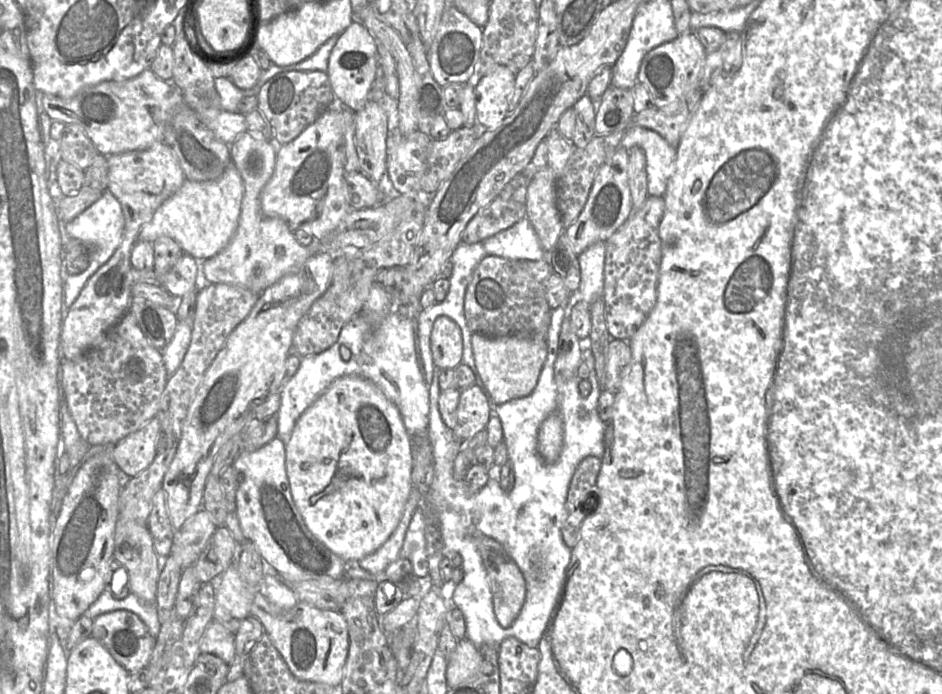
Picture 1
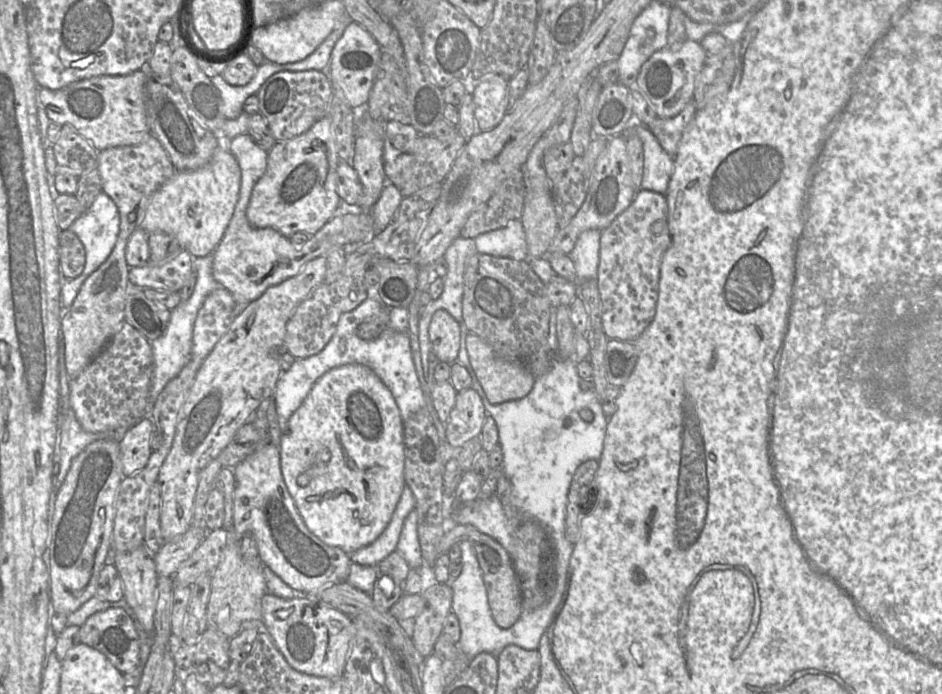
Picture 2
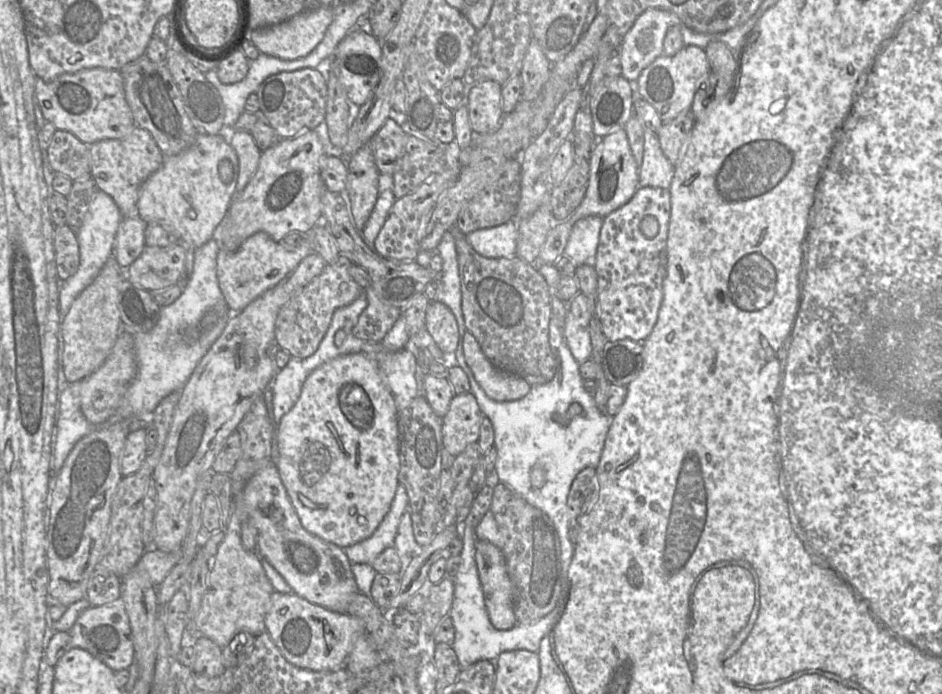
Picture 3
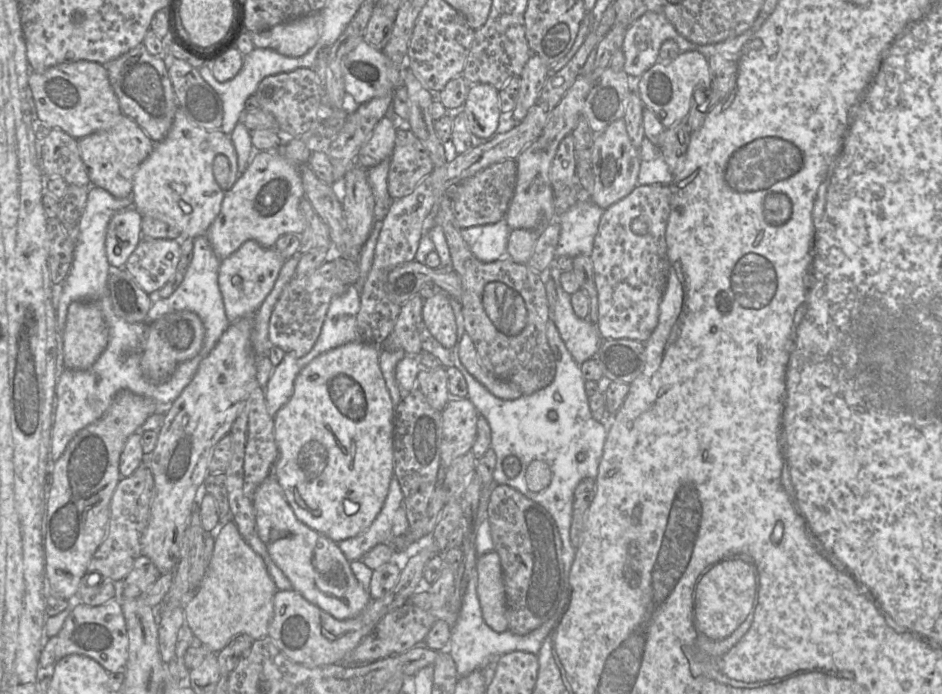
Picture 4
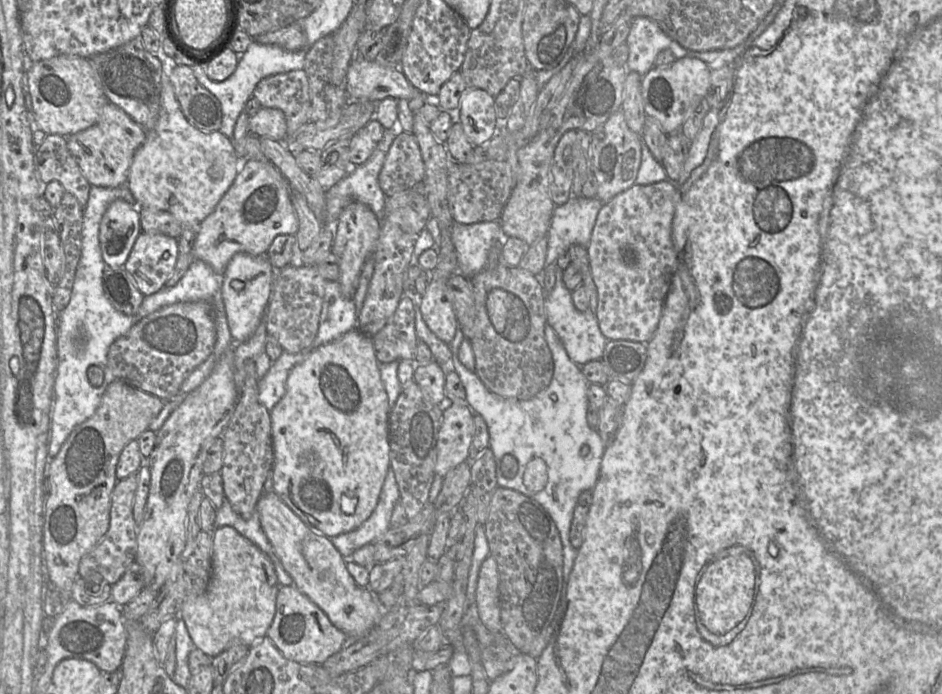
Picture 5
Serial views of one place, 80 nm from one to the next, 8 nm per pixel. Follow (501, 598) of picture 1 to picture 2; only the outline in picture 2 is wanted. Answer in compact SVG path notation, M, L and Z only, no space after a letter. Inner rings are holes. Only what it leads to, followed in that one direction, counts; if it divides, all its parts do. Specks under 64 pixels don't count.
M463 524L456 525L444 532L439 543L439 556L442 554L448 555L451 546L462 541L468 541L474 547L495 623L500 628L510 628L519 619L523 610L523 603L520 582L508 552L492 537L480 532L470 524Z

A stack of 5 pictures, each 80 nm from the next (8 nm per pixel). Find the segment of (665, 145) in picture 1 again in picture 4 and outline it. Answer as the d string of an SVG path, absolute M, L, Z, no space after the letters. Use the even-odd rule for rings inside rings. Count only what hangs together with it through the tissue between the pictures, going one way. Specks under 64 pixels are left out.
M644 137L639 151L638 185L670 185L674 175L665 162L658 146L654 145L647 137Z

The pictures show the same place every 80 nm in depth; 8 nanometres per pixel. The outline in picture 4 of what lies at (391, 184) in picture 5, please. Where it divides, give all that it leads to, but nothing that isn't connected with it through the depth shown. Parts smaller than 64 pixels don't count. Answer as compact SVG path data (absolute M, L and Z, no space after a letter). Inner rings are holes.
M397 130L387 190L392 200L410 194L435 169L430 155L410 130Z

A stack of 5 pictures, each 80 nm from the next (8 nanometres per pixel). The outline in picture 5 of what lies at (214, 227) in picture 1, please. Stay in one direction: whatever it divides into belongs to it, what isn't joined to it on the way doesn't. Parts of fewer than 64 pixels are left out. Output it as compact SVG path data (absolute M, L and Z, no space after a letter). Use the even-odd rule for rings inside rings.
M167 64L161 78L160 110L154 127L147 131L145 142L134 155L127 185L142 206L172 214L183 227L197 227L211 214L234 182L240 168L240 158L234 143L220 130L203 132L185 118L167 75Z

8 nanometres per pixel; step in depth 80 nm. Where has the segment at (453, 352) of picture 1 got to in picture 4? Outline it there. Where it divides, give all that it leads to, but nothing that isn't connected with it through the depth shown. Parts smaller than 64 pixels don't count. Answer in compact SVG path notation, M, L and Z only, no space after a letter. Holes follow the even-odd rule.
M443 291L424 300L422 319L429 333L446 349L451 350L457 338L455 315L450 305L450 297Z

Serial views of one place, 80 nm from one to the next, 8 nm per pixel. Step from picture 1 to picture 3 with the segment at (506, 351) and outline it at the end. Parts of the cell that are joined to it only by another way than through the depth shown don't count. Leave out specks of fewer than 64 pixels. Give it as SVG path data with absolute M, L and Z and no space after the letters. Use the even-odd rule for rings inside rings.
M466 330L463 337L465 361L476 382L493 401L519 400L531 390L523 378L496 368L484 355L475 337Z

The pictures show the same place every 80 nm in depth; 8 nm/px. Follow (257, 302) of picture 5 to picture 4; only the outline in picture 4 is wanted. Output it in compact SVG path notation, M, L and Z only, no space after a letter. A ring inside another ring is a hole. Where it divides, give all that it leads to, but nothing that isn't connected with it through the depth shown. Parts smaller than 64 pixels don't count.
M255 240L244 242L238 250L220 261L218 285L230 323L253 316L271 292L286 259L274 248L262 247Z

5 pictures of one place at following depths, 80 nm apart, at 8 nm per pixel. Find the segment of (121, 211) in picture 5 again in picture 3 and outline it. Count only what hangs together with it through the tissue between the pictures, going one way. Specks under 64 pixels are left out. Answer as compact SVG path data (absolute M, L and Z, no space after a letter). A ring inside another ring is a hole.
M141 217L122 219L113 248L120 266L128 268L143 252L146 226L147 222Z

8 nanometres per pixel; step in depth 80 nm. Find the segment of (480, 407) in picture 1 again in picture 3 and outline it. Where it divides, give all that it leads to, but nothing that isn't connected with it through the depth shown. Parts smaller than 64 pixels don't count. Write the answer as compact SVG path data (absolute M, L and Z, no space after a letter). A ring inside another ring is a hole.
M471 392L454 395L450 402L448 412L442 418L443 448L452 456L456 457L463 452L469 444L477 442L483 417L478 403Z

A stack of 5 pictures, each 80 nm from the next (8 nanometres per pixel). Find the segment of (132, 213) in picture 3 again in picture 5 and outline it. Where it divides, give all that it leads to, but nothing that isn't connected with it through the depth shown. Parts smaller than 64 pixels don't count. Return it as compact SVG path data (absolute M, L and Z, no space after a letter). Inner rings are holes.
M108 102L96 124L66 138L70 153L90 185L116 188L127 184L134 155L146 137L147 131L140 124L116 104Z

